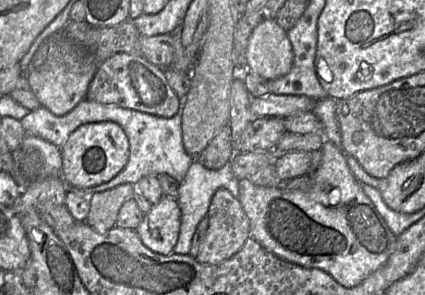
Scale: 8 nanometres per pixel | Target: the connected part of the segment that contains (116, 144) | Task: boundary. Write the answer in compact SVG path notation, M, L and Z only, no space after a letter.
M115 122L81 125L70 134L60 149L61 177L67 185L77 189L87 189L110 181L125 167L130 154L128 137Z

